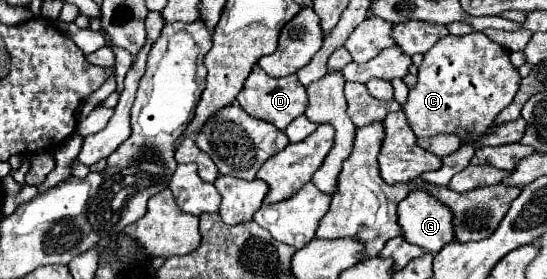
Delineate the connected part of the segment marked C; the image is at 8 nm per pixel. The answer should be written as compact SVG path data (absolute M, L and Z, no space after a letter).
M479 31L441 39L425 53L417 77L419 81L409 91L409 99L403 107L415 135L427 139L451 133L463 143L475 141L493 125L499 111L515 99L521 83L521 75L517 67L513 67L509 51Z

